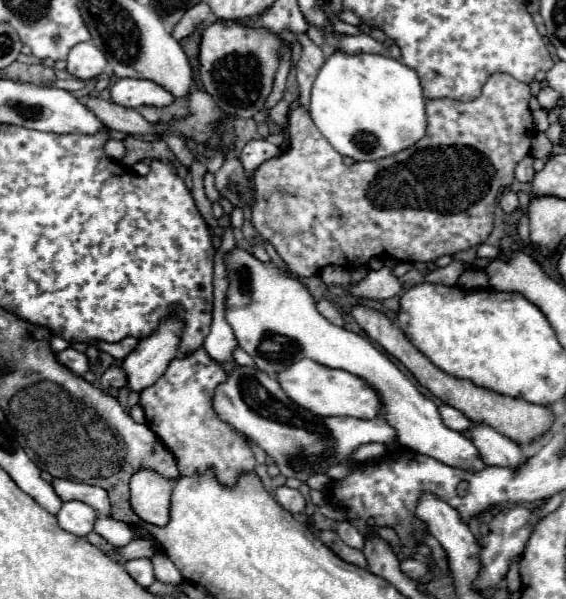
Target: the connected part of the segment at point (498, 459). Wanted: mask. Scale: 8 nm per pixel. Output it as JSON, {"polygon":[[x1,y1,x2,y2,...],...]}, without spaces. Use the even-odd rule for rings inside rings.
{"polygon":[[475,425,471,433,473,433,473,443,477,445,481,459,485,459,487,465,517,469,527,461,527,455,523,453,523,449,511,439,497,433,495,429,485,425]]}

